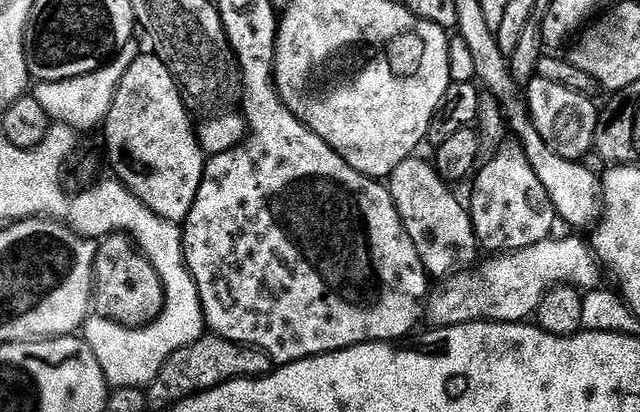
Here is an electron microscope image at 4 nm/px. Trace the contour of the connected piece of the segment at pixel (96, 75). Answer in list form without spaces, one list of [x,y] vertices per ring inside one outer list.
[[[132,38],[129,43],[125,43],[118,56],[103,67],[86,73],[85,76],[71,77],[69,80],[38,82],[34,86],[36,89],[33,89],[33,96],[42,105],[50,120],[66,125],[77,133],[93,128],[96,130],[107,120],[109,109],[112,107],[112,101],[116,91],[119,90],[125,71],[142,56],[142,53],[143,49],[140,49],[138,40]]]

